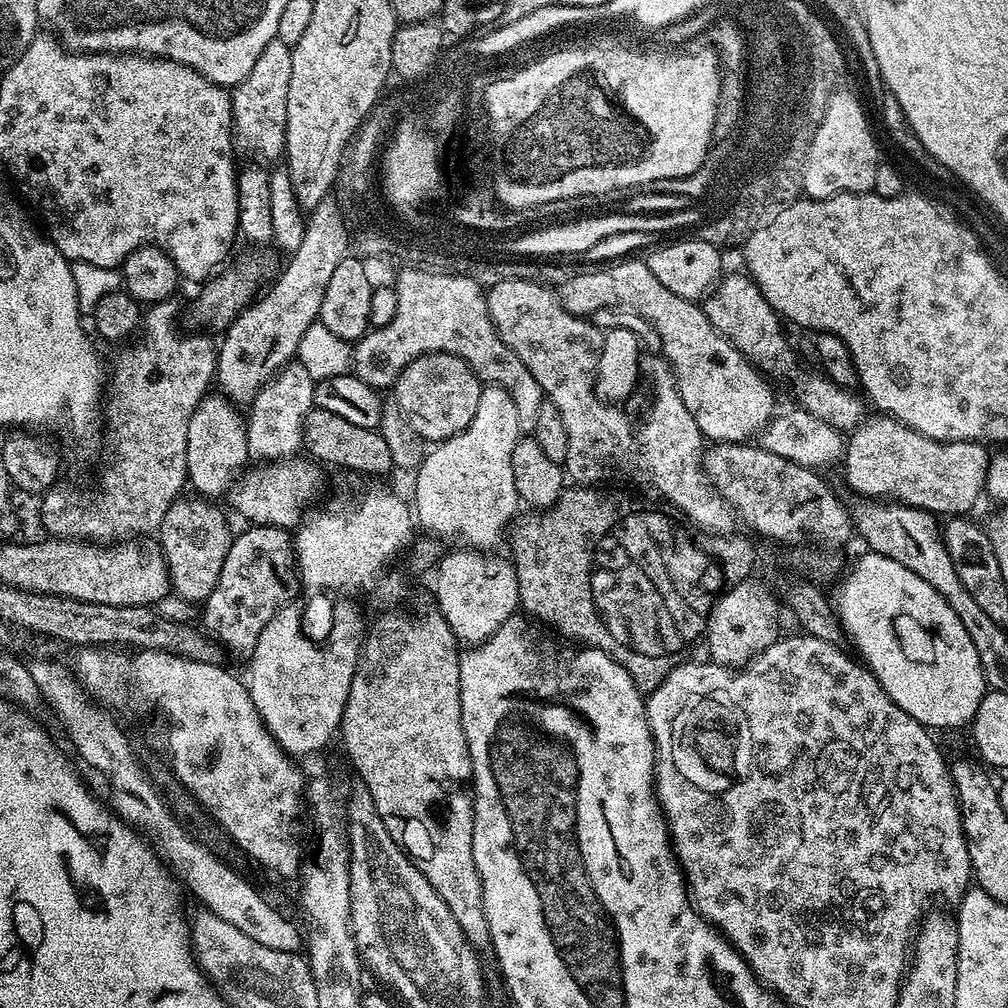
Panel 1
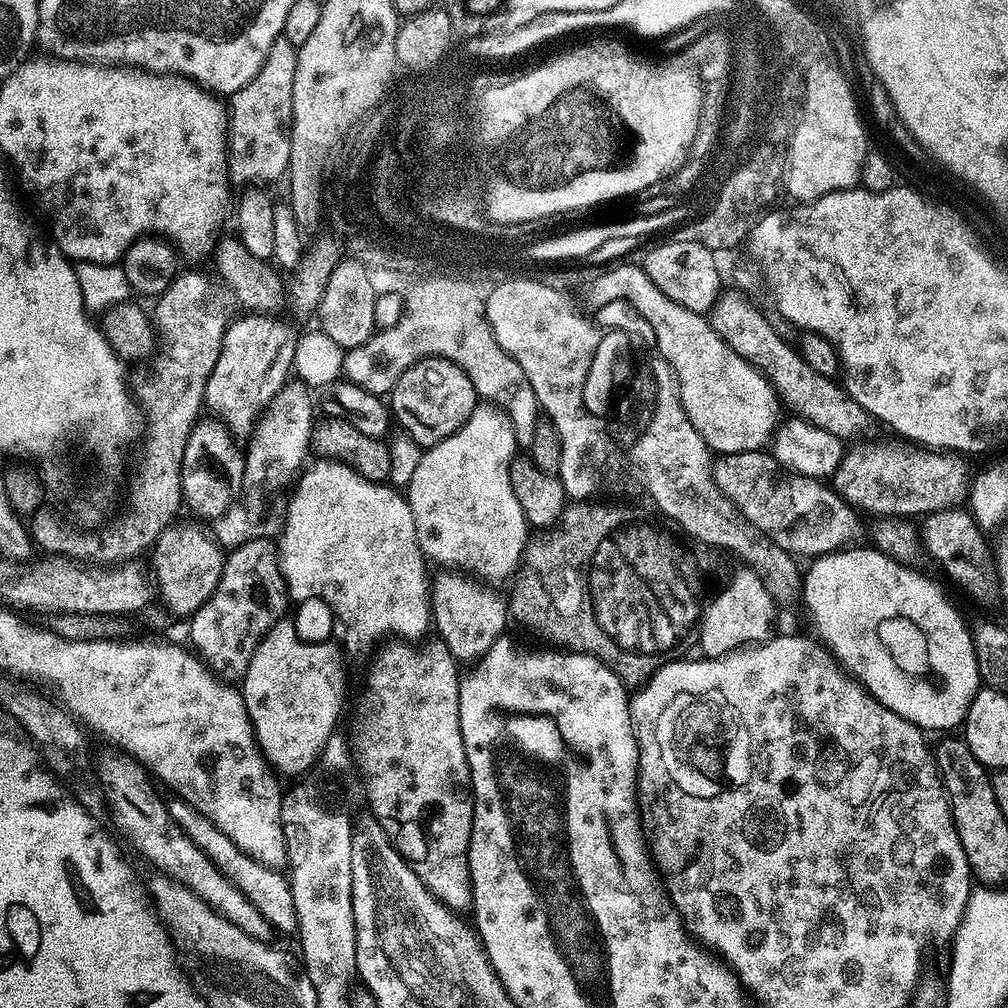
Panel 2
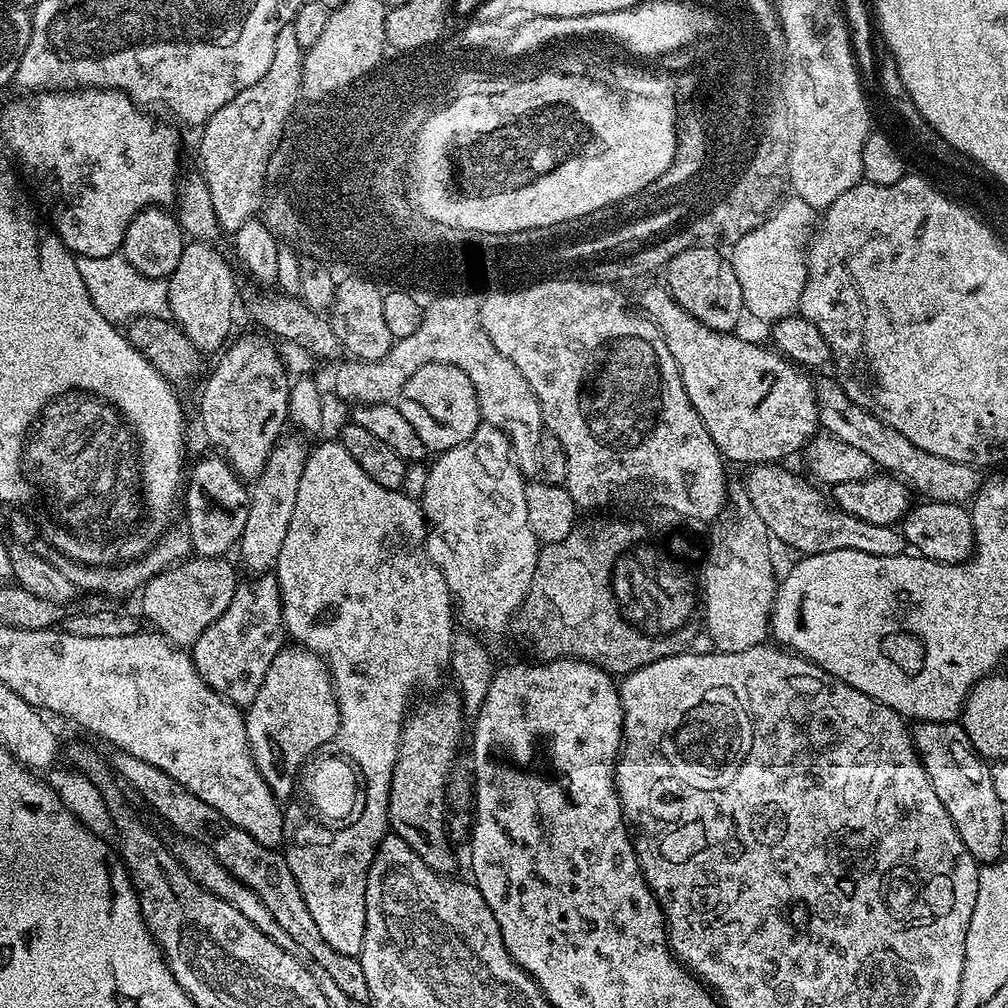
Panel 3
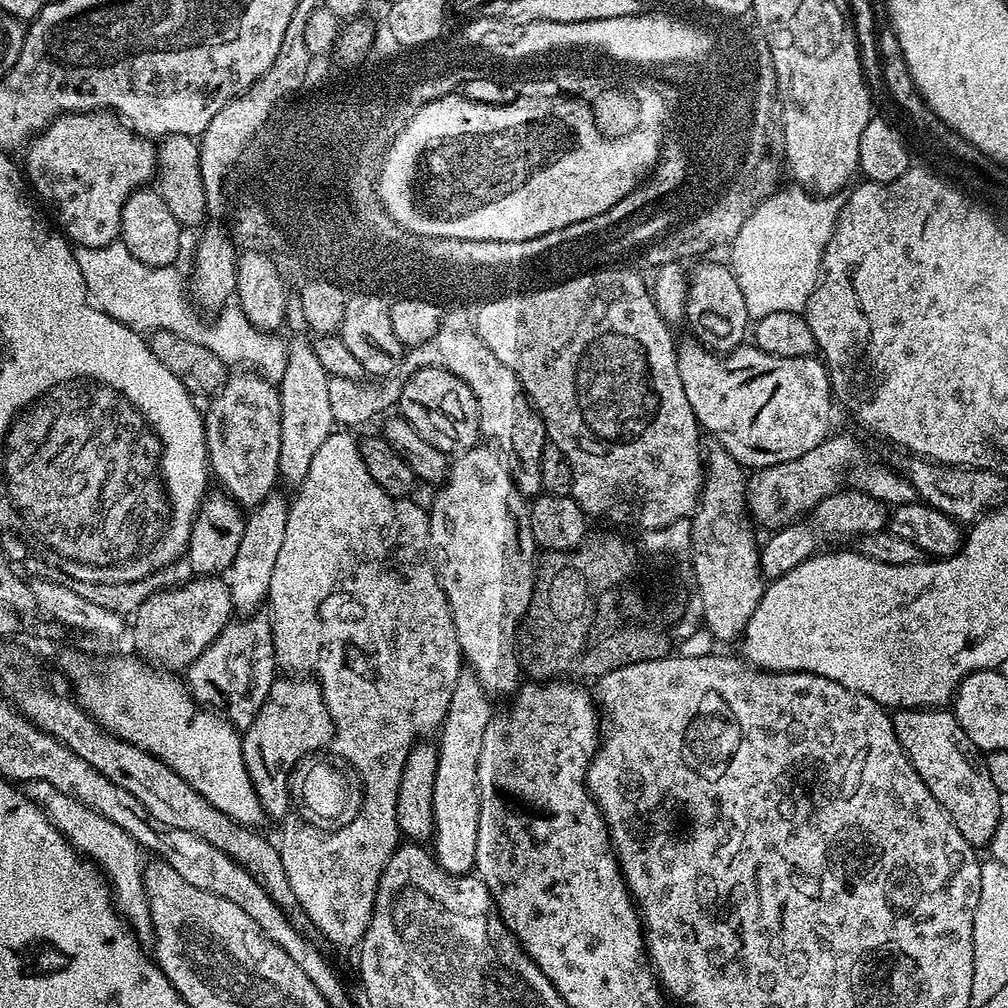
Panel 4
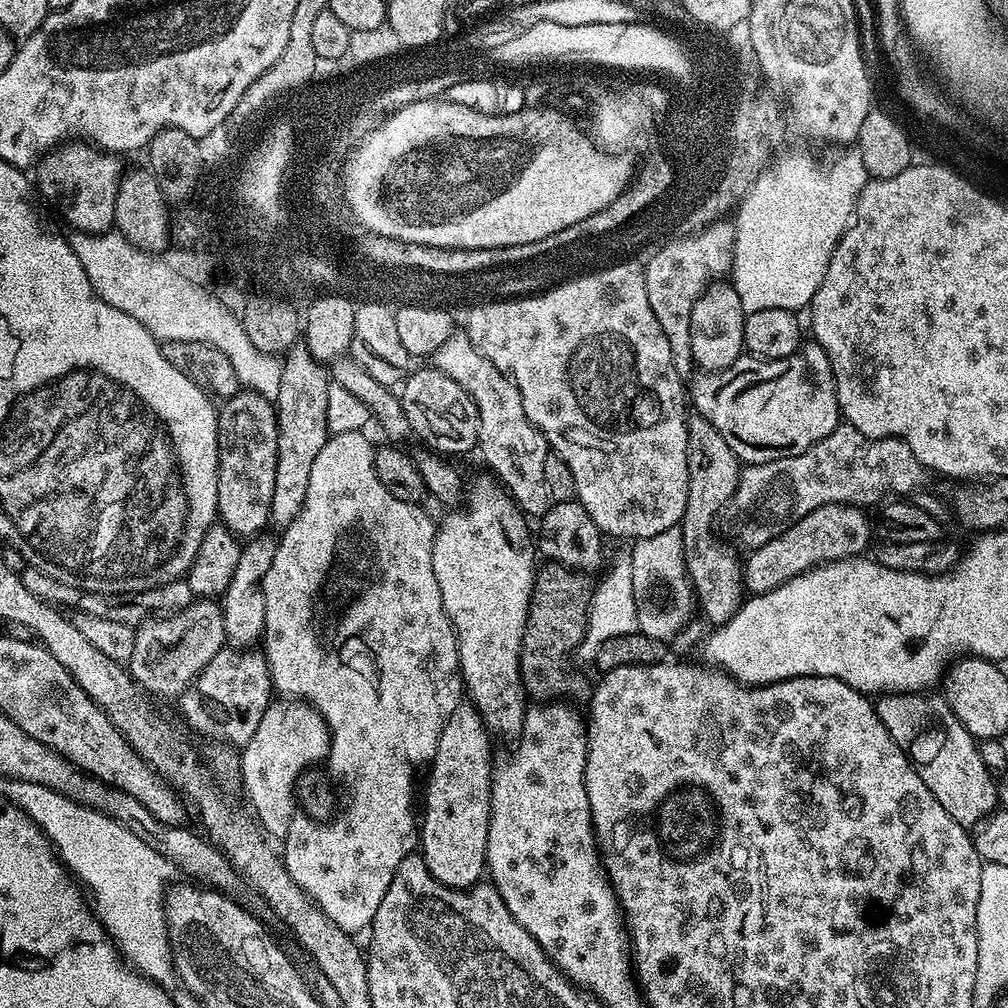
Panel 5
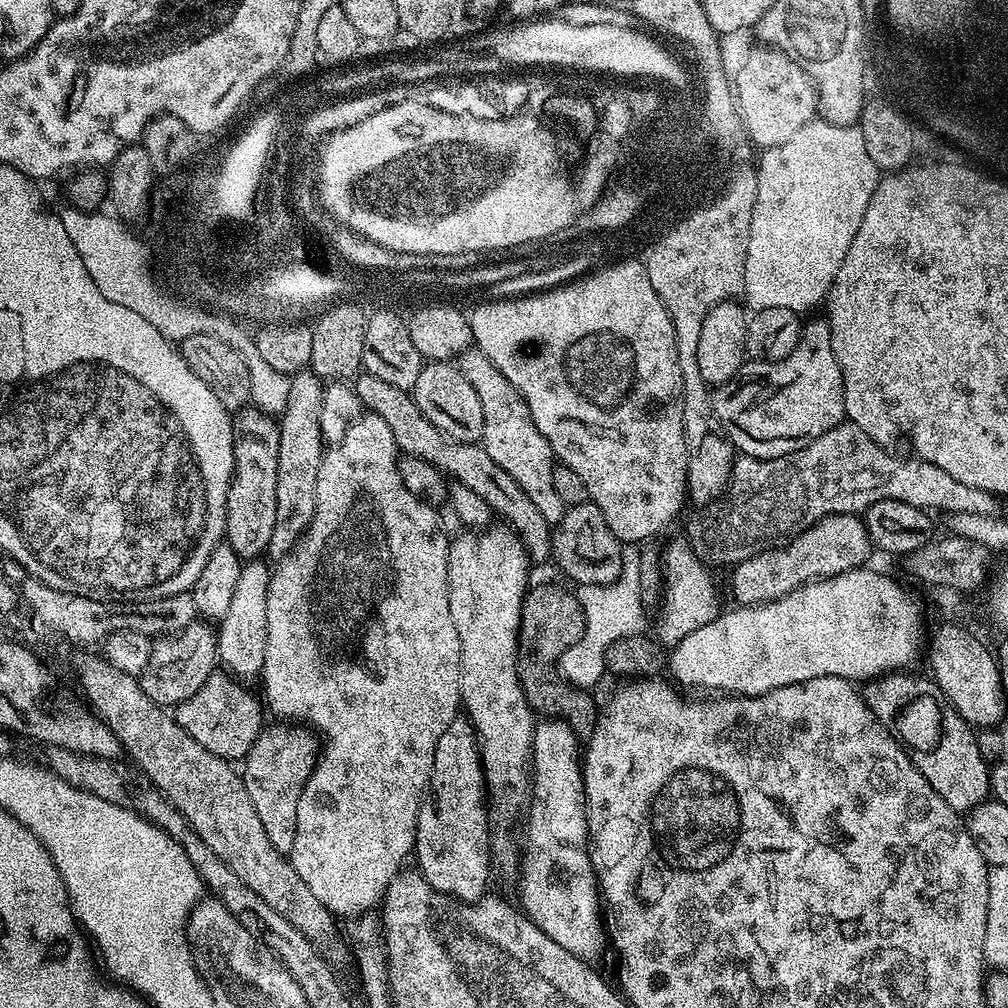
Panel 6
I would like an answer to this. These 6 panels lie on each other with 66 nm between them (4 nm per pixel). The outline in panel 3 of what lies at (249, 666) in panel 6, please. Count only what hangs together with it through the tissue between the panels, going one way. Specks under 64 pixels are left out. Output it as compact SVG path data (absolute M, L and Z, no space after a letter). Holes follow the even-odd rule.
M288 440L277 443L273 448L266 466L261 470L259 476L250 484L250 495L248 498L248 513L246 514L246 526L240 535L238 553L240 560L249 568L249 573L264 574L275 565L278 554L282 550L282 542L286 542L286 530L290 528L290 518L294 516L294 502L298 498L298 482L302 478L304 464L308 461L308 452L296 440Z

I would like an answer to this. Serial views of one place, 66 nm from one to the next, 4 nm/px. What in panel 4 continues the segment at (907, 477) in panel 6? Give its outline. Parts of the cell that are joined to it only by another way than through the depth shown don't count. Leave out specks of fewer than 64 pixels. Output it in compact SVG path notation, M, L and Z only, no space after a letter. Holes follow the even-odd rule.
M829 435L814 450L806 450L802 458L794 458L790 462L775 464L769 468L757 468L748 476L748 510L751 519L757 525L760 524L767 530L775 530L791 524L800 519L801 516L811 512L818 502L822 502L830 494L841 491L844 474L848 468L852 468L860 460L860 444L852 436Z

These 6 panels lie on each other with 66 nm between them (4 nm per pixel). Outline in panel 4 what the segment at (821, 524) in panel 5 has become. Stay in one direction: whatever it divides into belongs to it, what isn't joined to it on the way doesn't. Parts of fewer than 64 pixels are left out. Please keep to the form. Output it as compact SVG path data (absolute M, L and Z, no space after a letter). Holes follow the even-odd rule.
M863 490L835 492L818 502L818 506L814 506L811 512L801 516L799 520L775 529L769 535L772 537L763 541L760 549L760 570L769 581L776 580L782 574L794 570L794 566L819 553L827 545L824 544L827 540L840 540L843 536L861 538L870 532L883 532L889 520L889 509L870 493Z

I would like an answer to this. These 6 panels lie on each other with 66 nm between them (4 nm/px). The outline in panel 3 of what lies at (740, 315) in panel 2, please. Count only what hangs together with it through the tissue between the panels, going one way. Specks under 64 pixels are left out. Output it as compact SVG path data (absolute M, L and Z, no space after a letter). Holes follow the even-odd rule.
M835 378L817 379L815 385L820 428L847 446L862 450L863 454L871 458L877 469L904 481L915 493L921 492L925 501L937 500L947 504L967 505L979 492L982 475L980 476L981 469L977 465L954 462L950 458L938 458L938 454L930 454L930 450L914 446L910 438L906 438L906 434L898 434L894 426L882 422L874 414L855 404L842 390L840 381Z

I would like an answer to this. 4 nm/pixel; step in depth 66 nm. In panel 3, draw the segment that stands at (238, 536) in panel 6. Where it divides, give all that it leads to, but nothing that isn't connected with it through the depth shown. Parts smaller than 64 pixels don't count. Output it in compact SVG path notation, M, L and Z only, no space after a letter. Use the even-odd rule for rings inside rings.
M237 335L219 353L220 361L200 392L200 424L204 427L204 436L245 482L259 476L278 443L280 430L290 420L289 373L277 345L272 345L267 335L259 335Z

